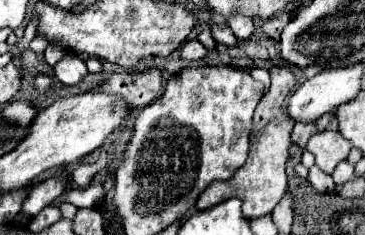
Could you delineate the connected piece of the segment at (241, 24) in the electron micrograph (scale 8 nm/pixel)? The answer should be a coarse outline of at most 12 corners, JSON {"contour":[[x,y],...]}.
{"contour":[[245,16],[227,18],[237,40],[253,36],[253,20]]}

